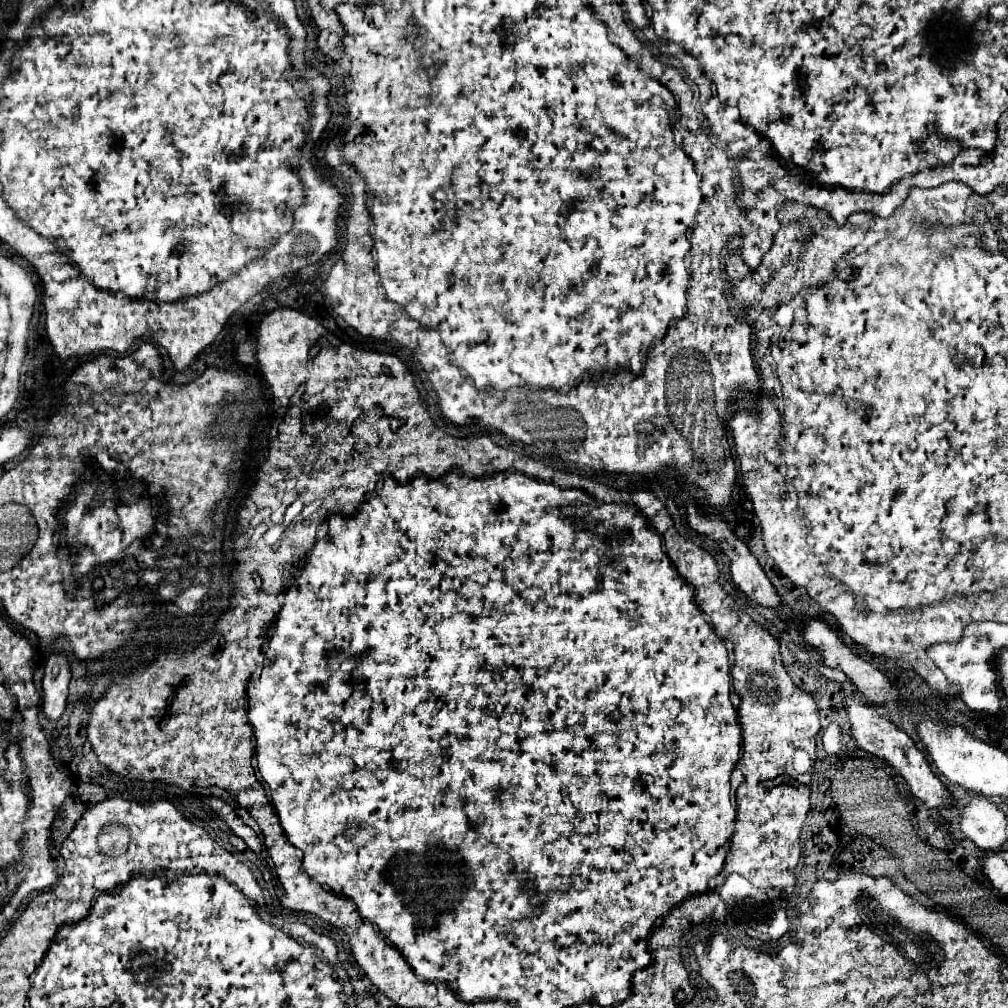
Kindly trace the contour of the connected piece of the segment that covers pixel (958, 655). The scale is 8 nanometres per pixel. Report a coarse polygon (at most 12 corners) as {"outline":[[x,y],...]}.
{"outline":[[998,623],[928,649],[968,709],[996,713]]}

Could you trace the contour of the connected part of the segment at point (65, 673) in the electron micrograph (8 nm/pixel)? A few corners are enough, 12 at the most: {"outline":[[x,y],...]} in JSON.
{"outline":[[52,655],[42,679],[42,713],[58,721],[70,677],[66,657]]}

